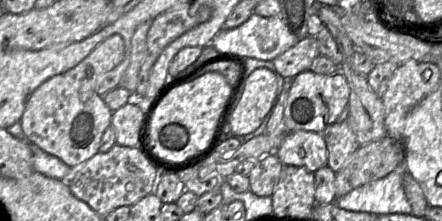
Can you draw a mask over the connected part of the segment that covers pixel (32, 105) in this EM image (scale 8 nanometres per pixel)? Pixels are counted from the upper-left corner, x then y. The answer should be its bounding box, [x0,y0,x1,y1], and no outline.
[20,35,124,168]

